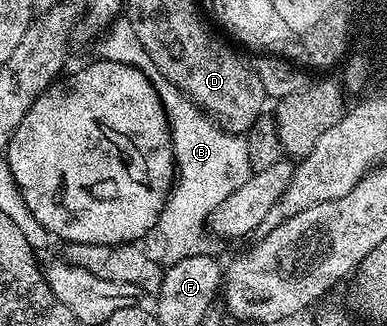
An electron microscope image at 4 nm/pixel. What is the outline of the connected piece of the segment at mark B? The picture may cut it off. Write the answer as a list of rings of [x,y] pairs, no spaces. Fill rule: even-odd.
[[[159,75],[154,82],[171,125],[176,171],[171,192],[159,216],[157,233],[163,236],[168,262],[201,257],[210,250],[207,248],[212,238],[205,226],[211,220],[211,213],[217,211],[217,207],[221,207],[221,203],[225,203],[225,199],[229,199],[229,195],[233,195],[233,191],[251,177],[249,150],[245,148],[247,139],[238,133],[227,132],[169,79]]]

